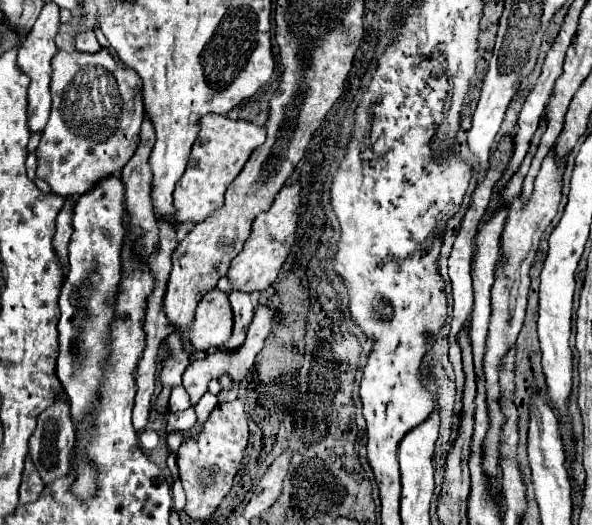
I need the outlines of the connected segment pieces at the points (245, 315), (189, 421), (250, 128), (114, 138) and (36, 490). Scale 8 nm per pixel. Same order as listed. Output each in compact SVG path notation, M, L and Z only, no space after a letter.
M240 291L230 293L230 303L232 303L232 311L234 311L234 333L226 341L224 349L238 349L246 337L246 329L254 315L254 305L252 305L250 297L252 297L252 293L240 293Z
M193 407L182 412L171 412L167 416L167 433L175 430L187 430L196 423L196 414Z
M214 113L202 117L200 133L192 147L186 173L182 175L174 191L174 207L178 221L200 223L208 215L218 211L224 205L224 193L228 185L244 169L246 159L250 159L250 153L254 153L254 149L264 141L266 141L266 129L250 121L244 119L232 121L224 115L214 115Z
M102 47L98 53L82 53L76 49L72 53L58 51L52 59L50 91L52 113L36 149L36 177L46 181L56 195L80 195L88 191L90 185L94 185L100 177L120 171L128 157L134 155L134 149L138 147L138 133L144 121L142 79L138 77L138 73L134 73L134 69L114 59L106 47Z
M26 459L26 467L24 467L24 475L22 475L22 485L20 485L20 503L26 505L26 503L36 501L42 495L42 489L44 489L44 483L42 483L38 471L34 469L32 461Z

